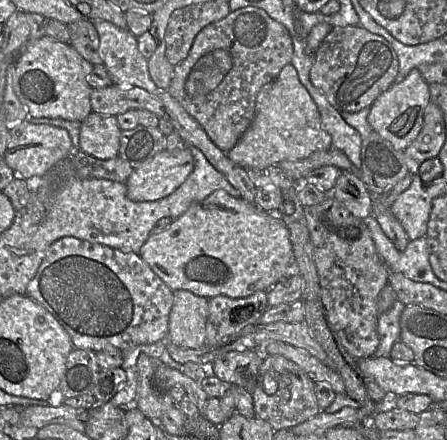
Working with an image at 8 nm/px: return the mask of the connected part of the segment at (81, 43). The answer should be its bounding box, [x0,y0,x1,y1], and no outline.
[68,19,104,65]

